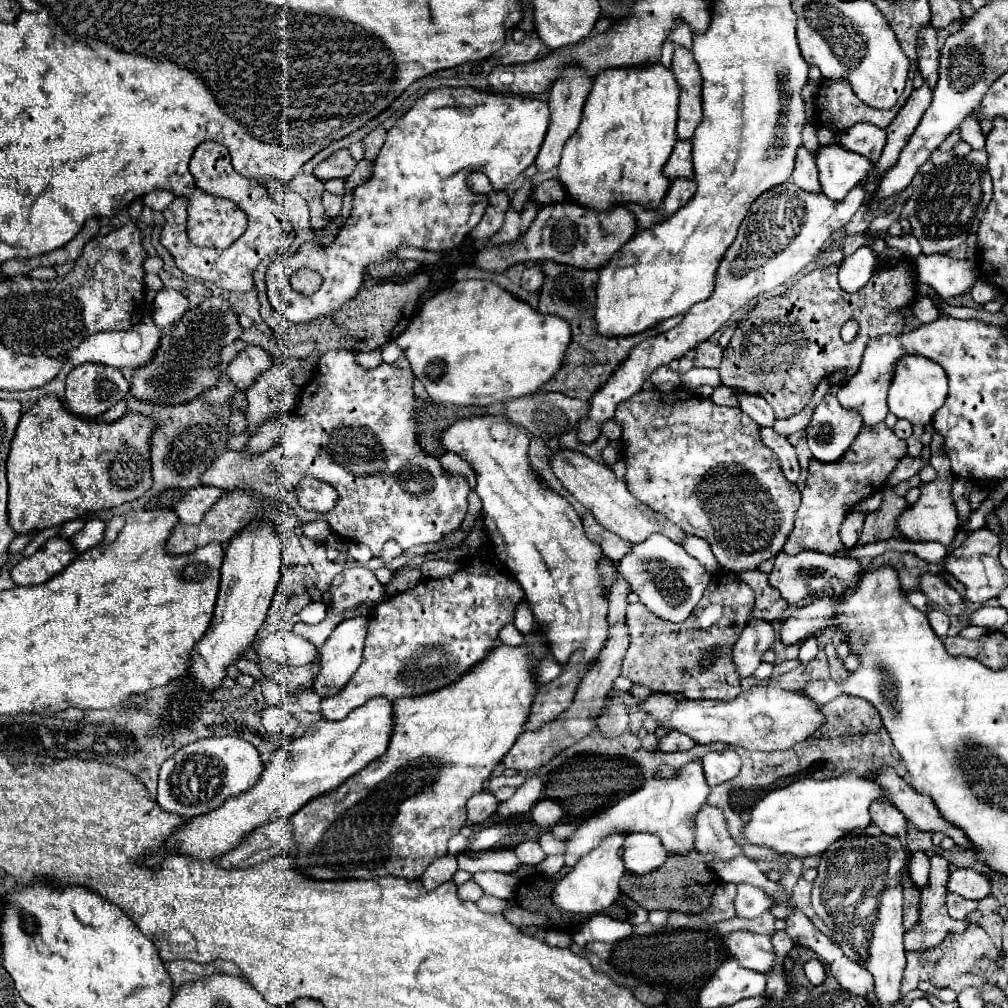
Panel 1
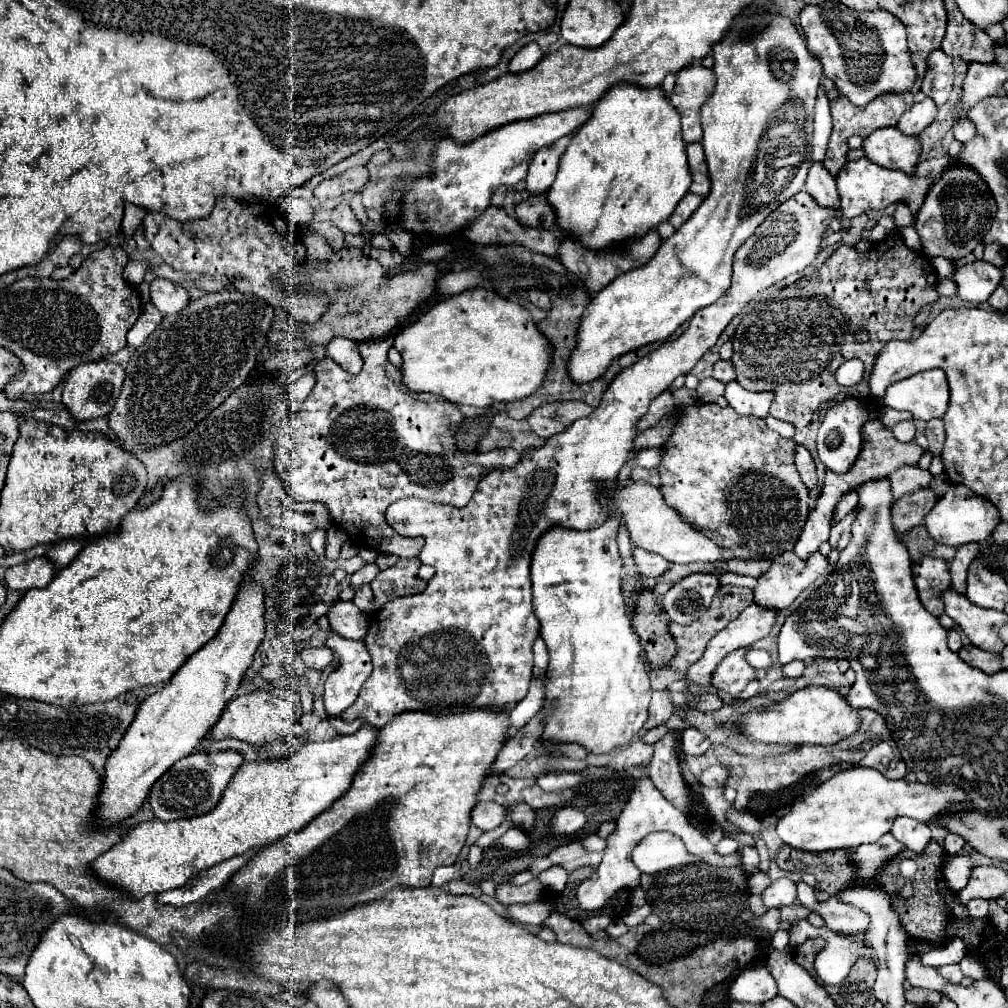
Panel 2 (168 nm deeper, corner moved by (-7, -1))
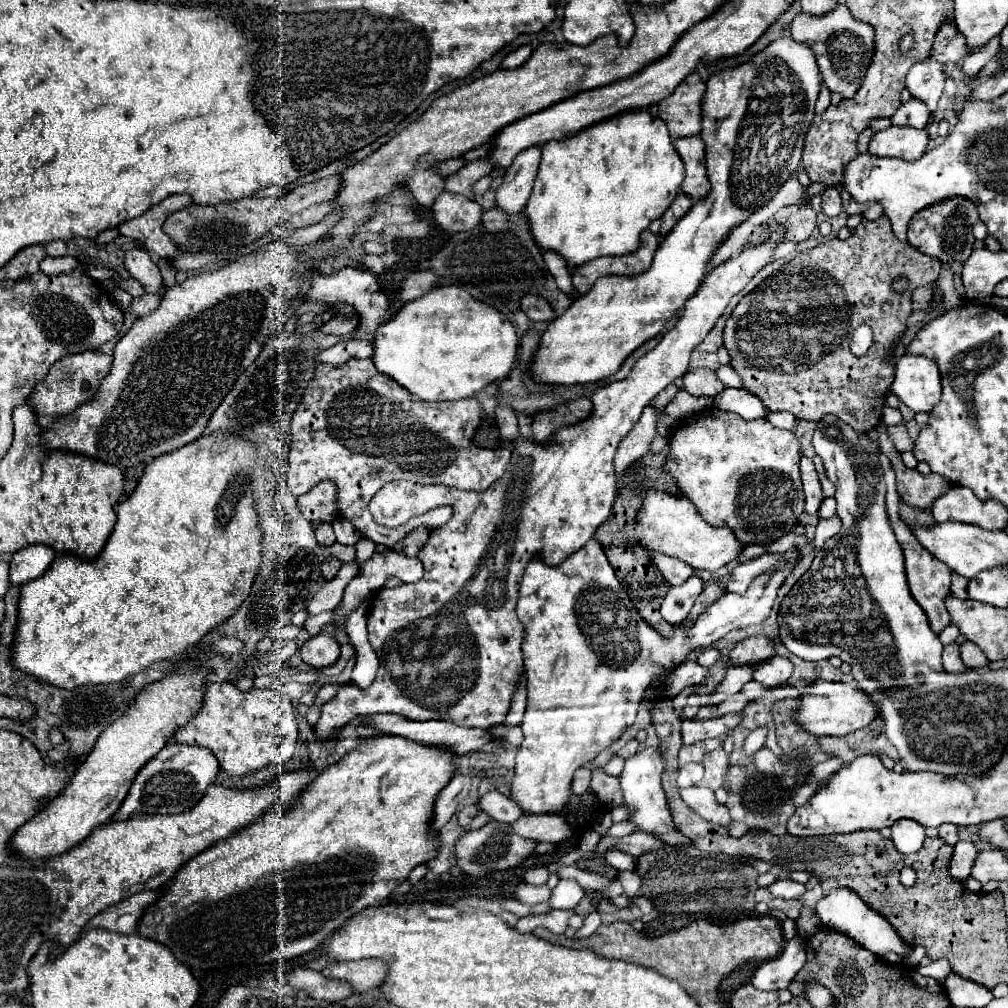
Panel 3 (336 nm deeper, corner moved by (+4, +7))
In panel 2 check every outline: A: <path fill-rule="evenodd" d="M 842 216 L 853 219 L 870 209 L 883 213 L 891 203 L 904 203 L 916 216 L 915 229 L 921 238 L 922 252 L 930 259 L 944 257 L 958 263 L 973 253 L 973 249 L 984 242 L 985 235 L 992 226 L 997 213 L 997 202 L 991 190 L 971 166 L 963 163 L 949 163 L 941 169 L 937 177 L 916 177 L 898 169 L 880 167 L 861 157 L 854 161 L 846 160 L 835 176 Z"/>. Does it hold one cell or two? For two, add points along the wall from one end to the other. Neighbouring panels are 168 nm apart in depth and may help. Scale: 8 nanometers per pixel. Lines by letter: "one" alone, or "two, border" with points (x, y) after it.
A: two, border (935, 177), (915, 213), (916, 215)

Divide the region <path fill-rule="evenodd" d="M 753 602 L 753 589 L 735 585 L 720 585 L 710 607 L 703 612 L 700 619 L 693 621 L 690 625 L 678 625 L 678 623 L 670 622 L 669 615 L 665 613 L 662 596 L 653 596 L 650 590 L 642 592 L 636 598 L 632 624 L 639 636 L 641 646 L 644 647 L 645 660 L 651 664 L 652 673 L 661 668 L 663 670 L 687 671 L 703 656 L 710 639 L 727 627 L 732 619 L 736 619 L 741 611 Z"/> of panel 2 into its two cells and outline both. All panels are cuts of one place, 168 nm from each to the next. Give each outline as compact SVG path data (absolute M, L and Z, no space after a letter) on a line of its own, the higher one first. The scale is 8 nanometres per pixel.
M720 585L714 594L710 607L703 612L700 619L693 621L690 625L678 625L678 623L670 622L668 629L675 642L676 653L671 660L667 660L667 663L662 665L663 670L687 671L691 665L694 665L703 656L710 639L727 627L732 619L736 619L741 614L741 611L749 607L753 602L753 589L735 585Z
M650 590L638 595L632 624L644 647L645 660L651 664L652 673L661 669L676 653L676 645L668 629L669 623L662 596L653 596Z

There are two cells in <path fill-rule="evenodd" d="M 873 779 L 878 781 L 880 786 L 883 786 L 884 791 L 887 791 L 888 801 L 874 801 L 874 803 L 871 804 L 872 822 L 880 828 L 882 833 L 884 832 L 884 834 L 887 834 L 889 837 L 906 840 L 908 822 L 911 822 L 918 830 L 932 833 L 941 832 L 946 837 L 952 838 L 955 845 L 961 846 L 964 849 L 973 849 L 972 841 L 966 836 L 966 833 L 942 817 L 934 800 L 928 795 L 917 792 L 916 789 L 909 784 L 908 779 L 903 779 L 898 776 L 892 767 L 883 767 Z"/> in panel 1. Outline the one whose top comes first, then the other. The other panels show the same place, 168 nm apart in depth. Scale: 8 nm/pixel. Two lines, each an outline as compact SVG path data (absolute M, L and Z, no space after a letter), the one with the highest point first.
M883 767L875 777L875 781L887 791L887 799L900 810L908 822L924 832L941 832L952 838L955 845L964 849L973 849L972 841L966 833L955 824L942 817L939 808L930 796L920 794L908 779L898 776L892 767Z
M890 800L874 801L871 804L872 822L889 837L906 840L908 821L904 814L897 810Z

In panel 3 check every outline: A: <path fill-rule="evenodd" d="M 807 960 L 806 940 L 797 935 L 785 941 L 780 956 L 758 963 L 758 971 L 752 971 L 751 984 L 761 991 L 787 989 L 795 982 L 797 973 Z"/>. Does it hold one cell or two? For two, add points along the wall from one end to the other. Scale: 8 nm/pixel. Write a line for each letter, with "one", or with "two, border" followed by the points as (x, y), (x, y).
A: one

